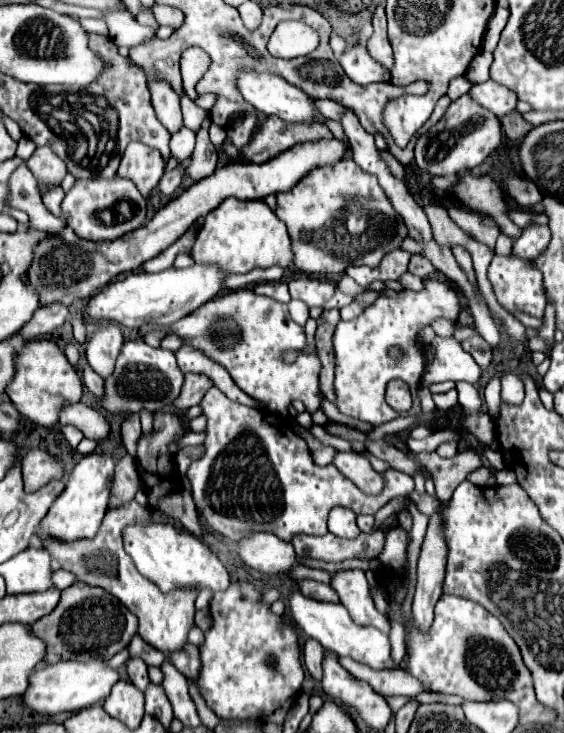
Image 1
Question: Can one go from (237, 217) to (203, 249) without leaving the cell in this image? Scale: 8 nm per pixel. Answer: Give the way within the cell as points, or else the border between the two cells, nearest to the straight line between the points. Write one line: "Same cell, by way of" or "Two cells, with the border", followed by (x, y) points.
Same cell, by way of (210, 238)

